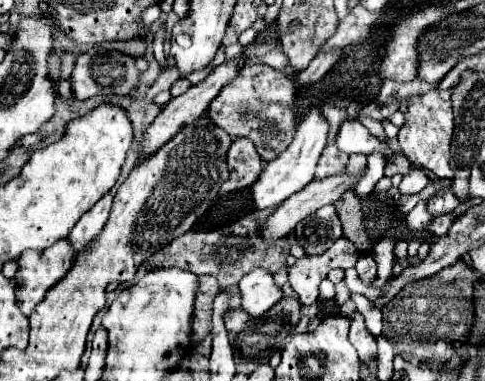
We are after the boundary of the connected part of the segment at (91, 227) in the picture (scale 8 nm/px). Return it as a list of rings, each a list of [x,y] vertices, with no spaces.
[[[109,191],[109,195],[103,195],[103,199],[99,199],[81,219],[79,223],[75,223],[75,227],[71,229],[69,241],[73,243],[75,251],[81,251],[95,235],[99,235],[99,231],[103,229],[103,225],[109,219],[113,207],[113,193]]]

